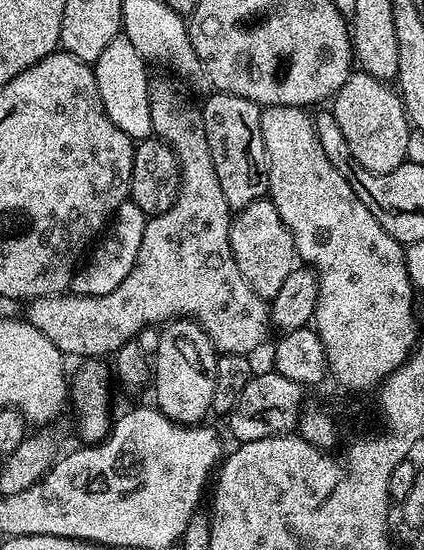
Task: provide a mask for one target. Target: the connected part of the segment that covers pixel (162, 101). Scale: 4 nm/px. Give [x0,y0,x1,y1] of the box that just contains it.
[24,78,271,359]

